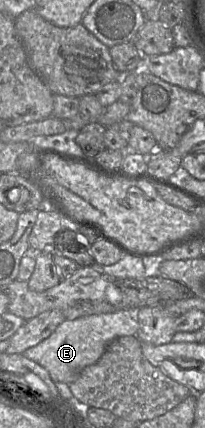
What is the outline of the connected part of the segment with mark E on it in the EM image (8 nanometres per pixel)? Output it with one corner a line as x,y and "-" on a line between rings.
127,308
111,313
65,320
48,338
25,350
22,354
44,367
54,382
70,384
77,379
85,367
95,364
101,358
110,342
122,336
135,336
138,327
134,311

